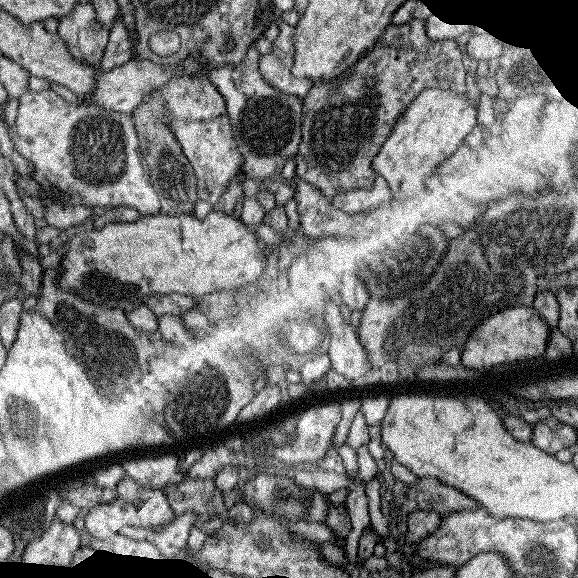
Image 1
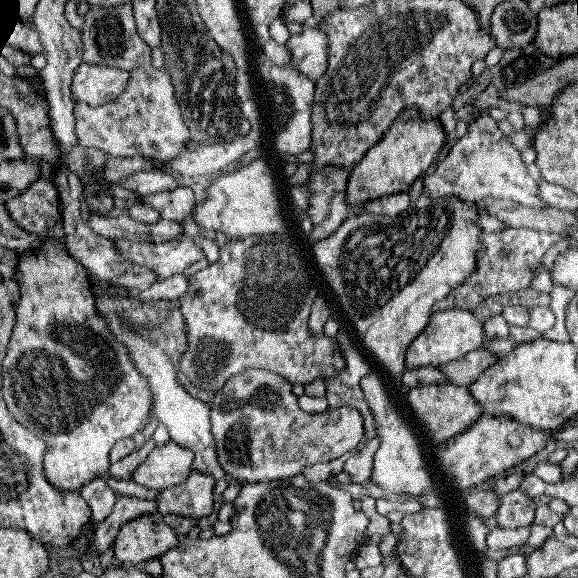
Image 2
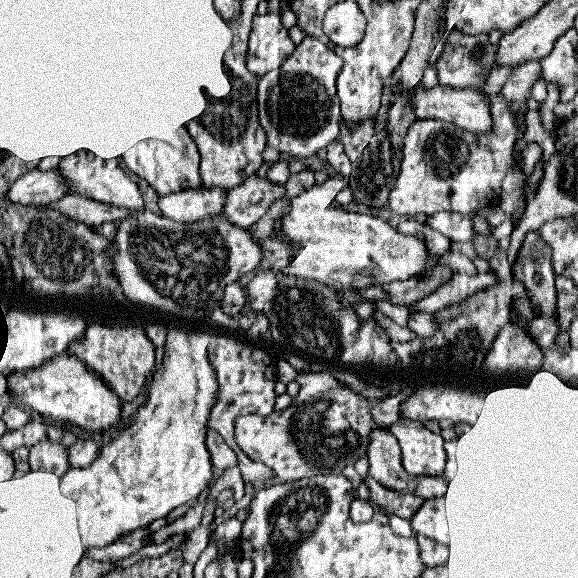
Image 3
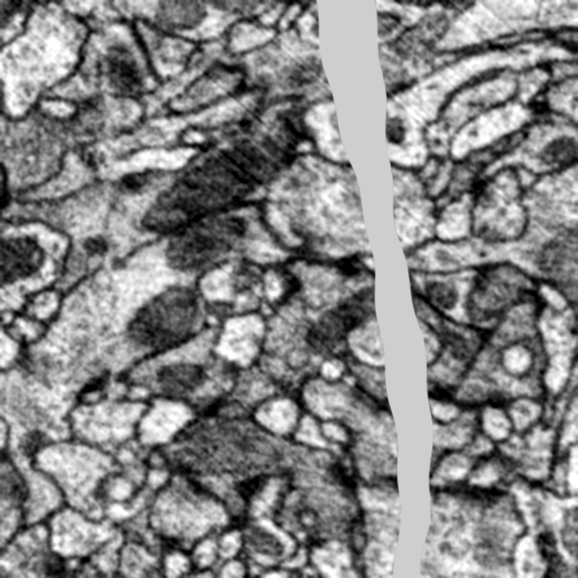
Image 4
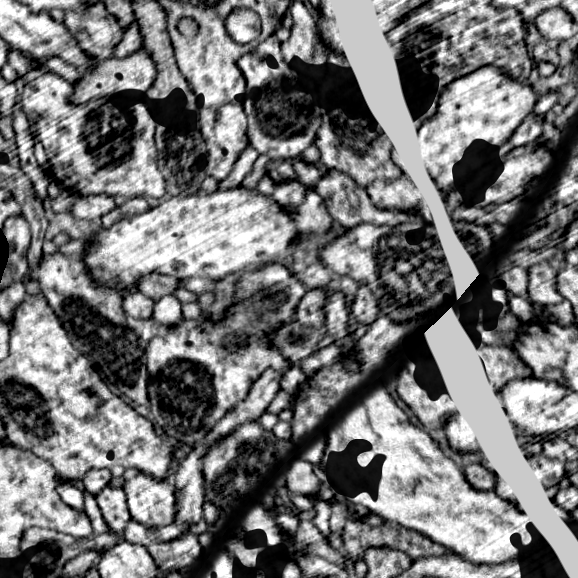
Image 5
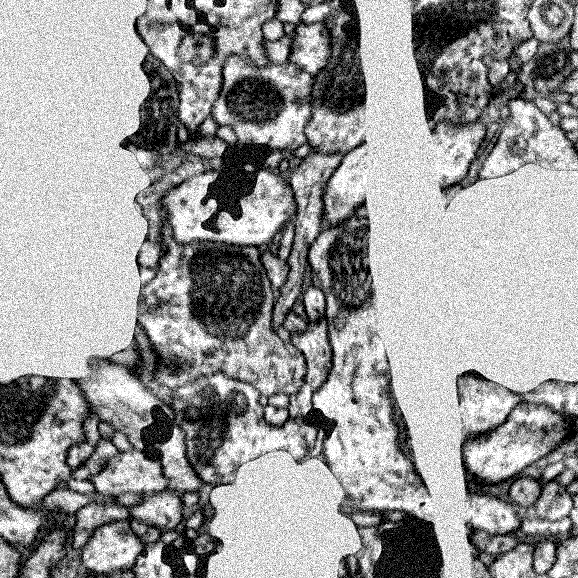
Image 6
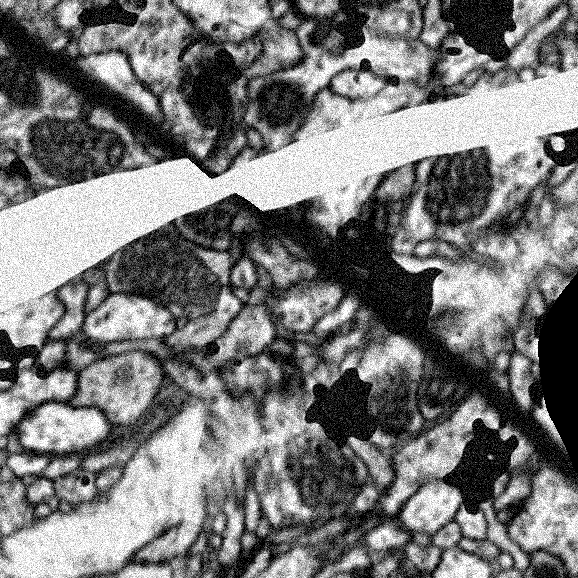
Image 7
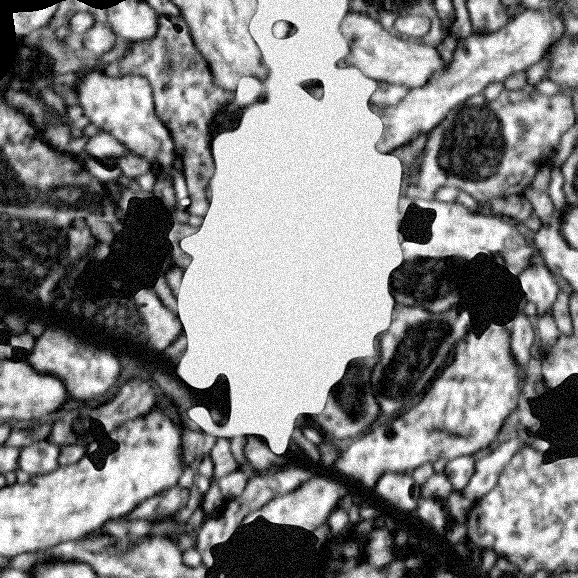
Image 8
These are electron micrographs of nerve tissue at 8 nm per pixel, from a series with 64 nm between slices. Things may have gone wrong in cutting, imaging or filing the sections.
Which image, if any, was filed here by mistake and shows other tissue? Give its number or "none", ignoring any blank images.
4

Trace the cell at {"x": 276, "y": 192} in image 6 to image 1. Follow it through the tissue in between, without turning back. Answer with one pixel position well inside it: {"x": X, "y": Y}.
{"x": 187, "y": 255}

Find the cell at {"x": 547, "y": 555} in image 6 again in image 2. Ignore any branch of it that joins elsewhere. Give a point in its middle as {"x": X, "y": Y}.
{"x": 512, "y": 568}

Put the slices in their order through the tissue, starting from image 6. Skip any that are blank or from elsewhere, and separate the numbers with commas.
6, 2, 3, 5, 1, 7, 8

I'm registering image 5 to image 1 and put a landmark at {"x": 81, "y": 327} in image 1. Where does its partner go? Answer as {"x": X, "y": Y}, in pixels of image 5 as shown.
{"x": 86, "y": 321}

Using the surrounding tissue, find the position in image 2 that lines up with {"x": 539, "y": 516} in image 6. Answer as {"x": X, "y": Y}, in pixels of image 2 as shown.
{"x": 501, "y": 528}

